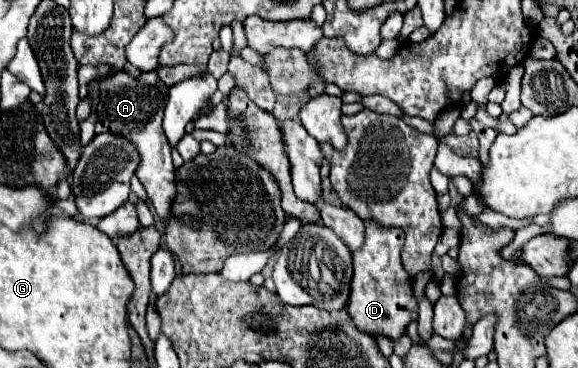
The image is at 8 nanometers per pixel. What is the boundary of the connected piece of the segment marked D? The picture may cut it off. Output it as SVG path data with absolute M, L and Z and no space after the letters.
M364 220L364 244L362 248L352 252L354 276L350 282L348 312L354 324L370 336L384 334L394 340L406 330L408 322L418 316L418 304L414 304L416 298L408 282L408 272L404 270L400 260L402 244L402 228L382 226L374 220Z

